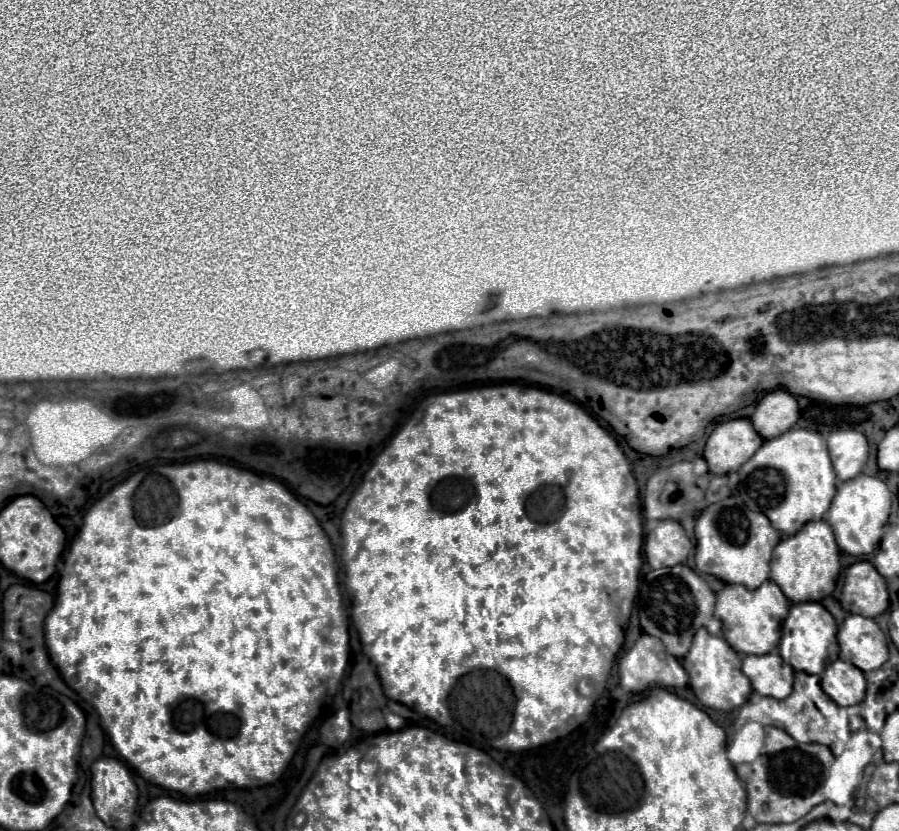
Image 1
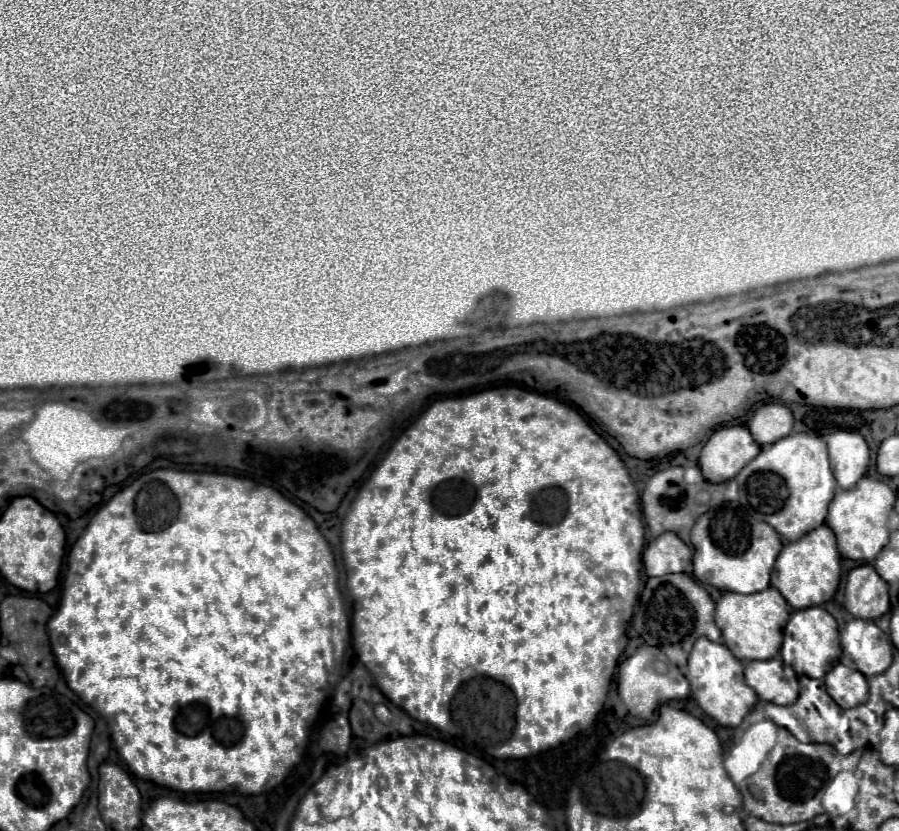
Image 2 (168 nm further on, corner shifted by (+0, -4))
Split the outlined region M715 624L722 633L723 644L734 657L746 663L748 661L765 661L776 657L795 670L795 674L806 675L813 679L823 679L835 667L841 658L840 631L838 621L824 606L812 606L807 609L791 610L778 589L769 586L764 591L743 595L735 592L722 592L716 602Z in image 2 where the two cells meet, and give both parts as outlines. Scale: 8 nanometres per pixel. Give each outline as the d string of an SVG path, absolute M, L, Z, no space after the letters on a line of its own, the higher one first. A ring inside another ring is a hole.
M769 586L764 591L743 595L735 592L722 592L716 602L715 624L722 633L723 644L734 657L746 663L765 661L779 657L780 645L784 639L784 625L788 623L791 608L778 589Z
M824 606L791 610L788 623L784 625L783 644L779 657L795 670L795 674L806 675L813 679L823 679L841 658L839 624Z

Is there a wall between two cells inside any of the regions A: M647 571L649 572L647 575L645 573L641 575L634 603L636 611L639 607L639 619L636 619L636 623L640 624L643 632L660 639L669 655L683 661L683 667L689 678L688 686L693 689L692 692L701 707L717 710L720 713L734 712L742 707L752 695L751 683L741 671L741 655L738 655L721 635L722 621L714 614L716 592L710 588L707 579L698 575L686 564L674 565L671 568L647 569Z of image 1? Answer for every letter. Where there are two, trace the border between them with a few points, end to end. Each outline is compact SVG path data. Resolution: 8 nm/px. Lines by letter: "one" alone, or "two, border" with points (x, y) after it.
A: two, border (720, 635), (712, 634), (706, 628), (700, 627), (694, 633), (683, 660)

